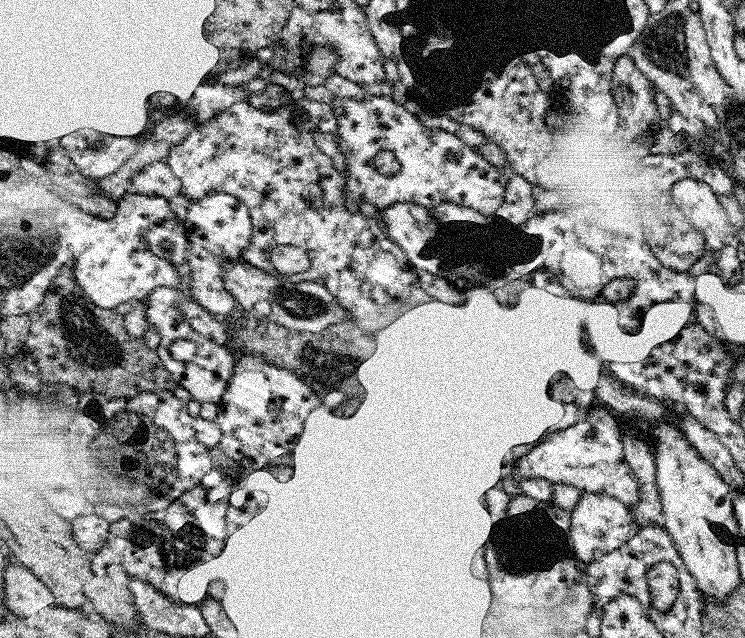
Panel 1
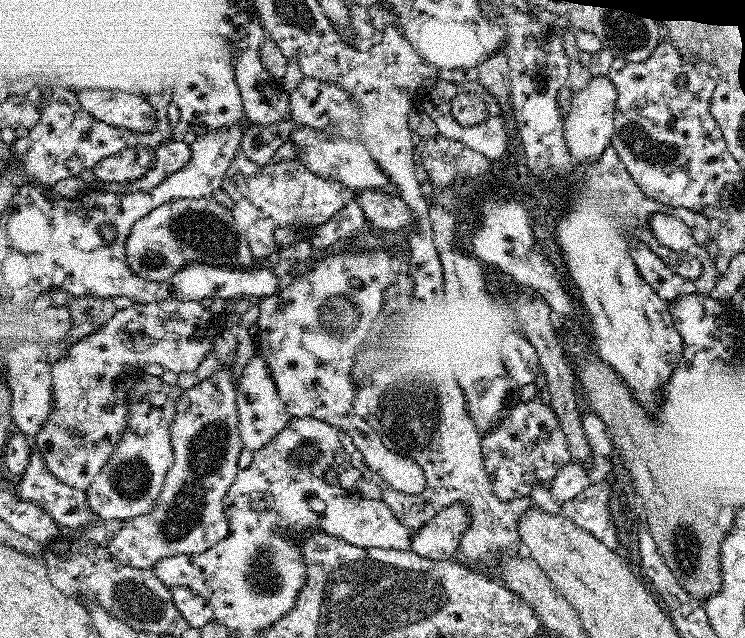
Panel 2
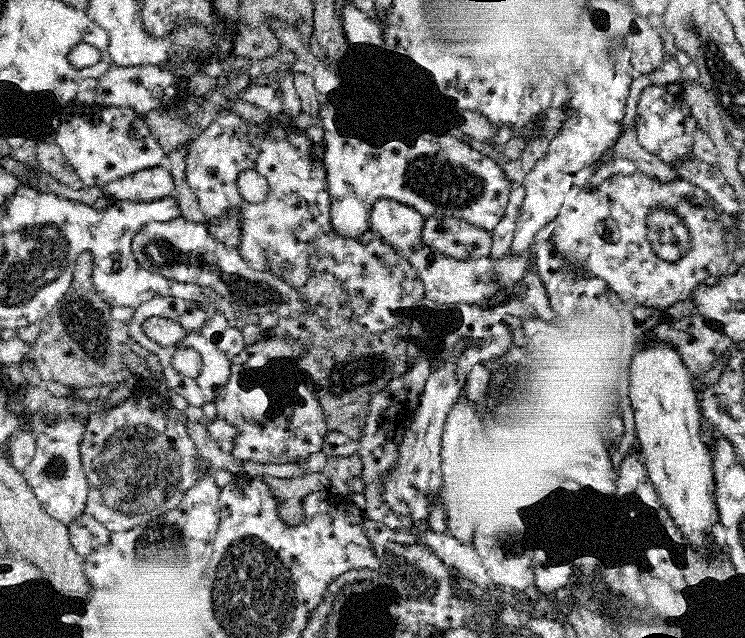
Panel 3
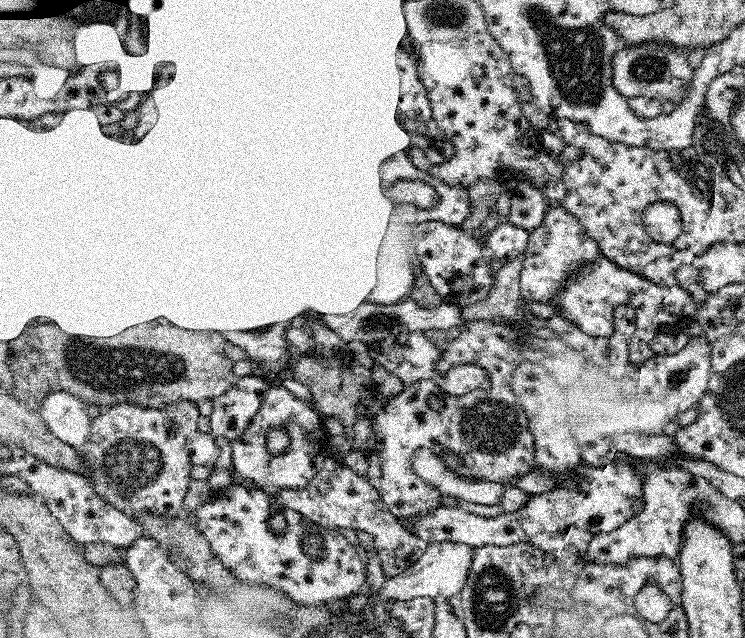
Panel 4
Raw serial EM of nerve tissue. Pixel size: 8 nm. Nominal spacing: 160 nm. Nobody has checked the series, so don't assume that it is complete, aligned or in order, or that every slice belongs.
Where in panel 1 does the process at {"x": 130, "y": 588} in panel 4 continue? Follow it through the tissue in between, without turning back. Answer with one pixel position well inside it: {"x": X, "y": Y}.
{"x": 91, "y": 531}

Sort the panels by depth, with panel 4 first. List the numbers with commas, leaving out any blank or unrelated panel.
4, 1, 3, 2

